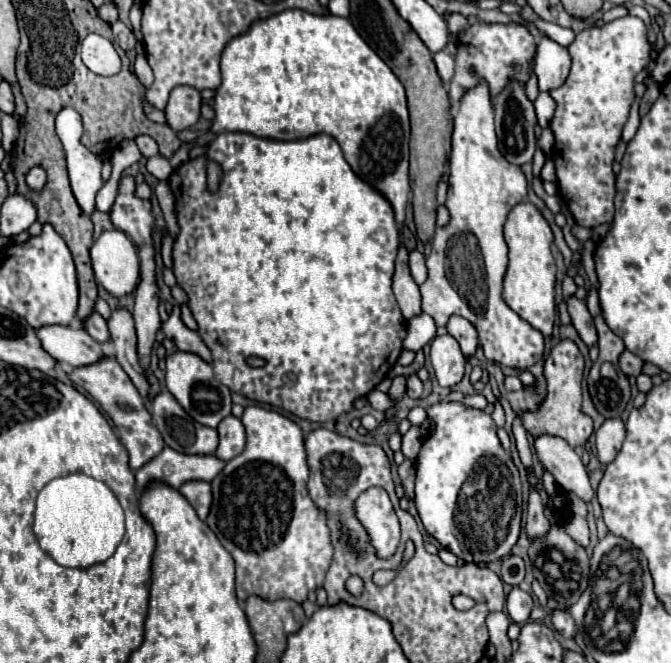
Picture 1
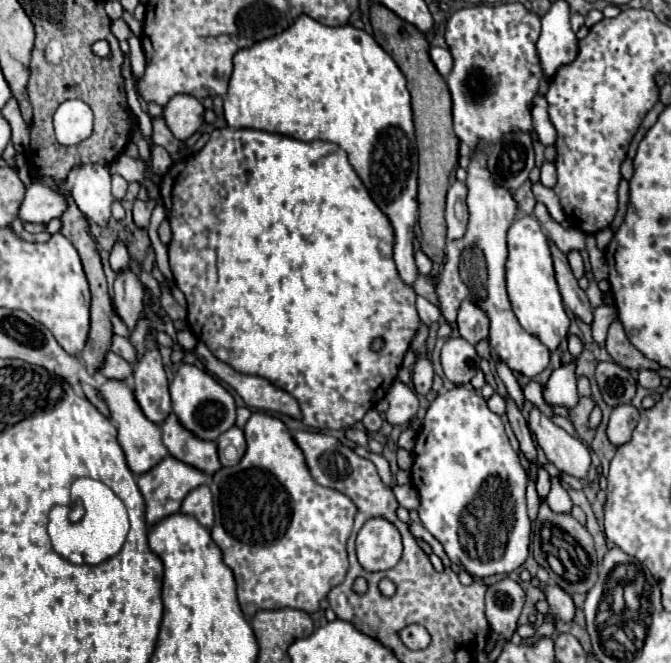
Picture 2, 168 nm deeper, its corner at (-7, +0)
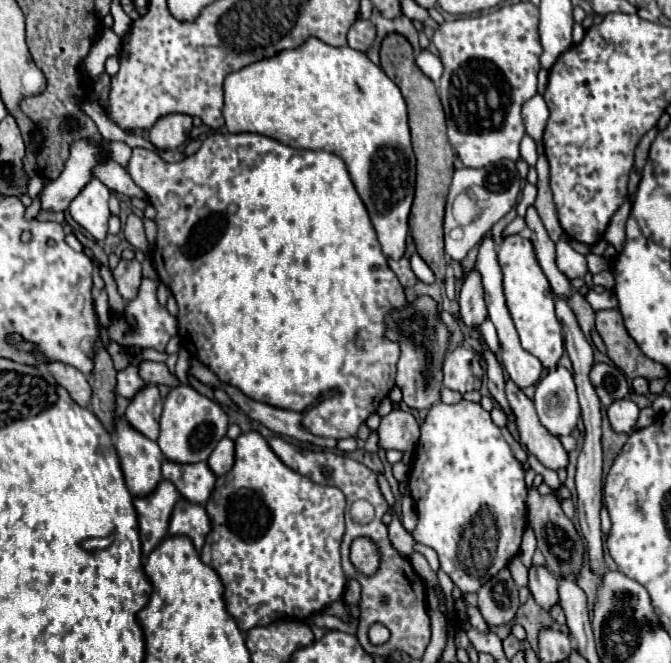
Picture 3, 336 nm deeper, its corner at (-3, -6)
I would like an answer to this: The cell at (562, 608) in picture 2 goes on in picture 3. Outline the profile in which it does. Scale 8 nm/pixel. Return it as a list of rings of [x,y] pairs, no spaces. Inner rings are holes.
[[[530,566],[528,570],[530,582],[528,588],[534,596],[534,600],[542,606],[542,608],[550,608],[558,602],[558,580],[552,576],[552,572],[548,572],[546,566]]]

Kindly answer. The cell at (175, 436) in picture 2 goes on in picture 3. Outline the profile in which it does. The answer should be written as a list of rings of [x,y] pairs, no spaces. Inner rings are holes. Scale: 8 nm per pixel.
[[[164,460],[162,476],[164,476],[164,480],[168,480],[176,486],[176,490],[182,498],[186,498],[192,504],[200,504],[200,506],[206,504],[206,500],[214,488],[214,482],[216,482],[216,476],[212,474],[212,470],[208,468],[206,462],[180,466],[180,464]]]

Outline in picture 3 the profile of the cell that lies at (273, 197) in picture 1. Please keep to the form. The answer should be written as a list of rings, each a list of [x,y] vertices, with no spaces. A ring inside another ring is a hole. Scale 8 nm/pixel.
[[[216,132],[202,142],[196,154],[186,156],[182,162],[174,164],[164,162],[156,150],[134,148],[128,162],[128,174],[148,194],[148,200],[158,212],[158,236],[152,252],[152,266],[158,272],[158,278],[170,288],[178,302],[178,336],[190,356],[208,366],[220,378],[220,382],[240,388],[250,400],[264,402],[274,408],[300,412],[302,426],[314,436],[330,436],[336,440],[356,436],[360,424],[376,412],[378,404],[394,388],[400,350],[384,336],[384,316],[392,308],[402,306],[402,302],[406,302],[406,296],[396,274],[390,270],[386,256],[380,250],[376,230],[348,176],[342,158],[326,150],[296,150],[262,134]]]

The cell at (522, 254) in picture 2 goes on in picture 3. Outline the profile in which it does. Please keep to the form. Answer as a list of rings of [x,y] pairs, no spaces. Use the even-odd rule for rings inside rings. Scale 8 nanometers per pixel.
[[[508,236],[500,248],[498,248],[498,262],[504,274],[504,296],[510,310],[510,316],[514,320],[514,326],[518,330],[522,348],[534,354],[544,368],[552,370],[558,366],[558,360],[564,352],[564,336],[562,326],[554,314],[554,294],[552,288],[536,260],[532,242],[522,236]]]

